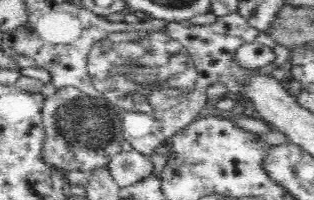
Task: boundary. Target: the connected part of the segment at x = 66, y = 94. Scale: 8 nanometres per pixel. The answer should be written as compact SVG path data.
M65 86L45 98L41 116L41 126L45 132L41 160L51 168L63 173L93 173L107 167L109 161L122 151L123 121L102 96L89 98L79 89Z

